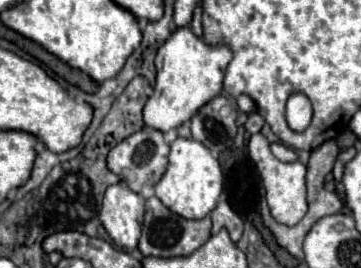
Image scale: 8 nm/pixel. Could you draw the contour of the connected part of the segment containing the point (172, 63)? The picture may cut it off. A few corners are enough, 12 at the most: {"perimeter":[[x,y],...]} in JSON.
{"perimeter":[[180,26],[158,48],[144,124],[162,132],[222,92],[232,50]]}

